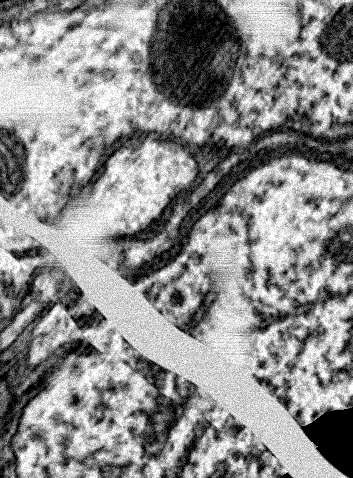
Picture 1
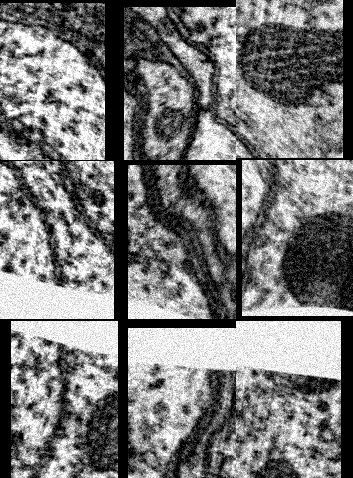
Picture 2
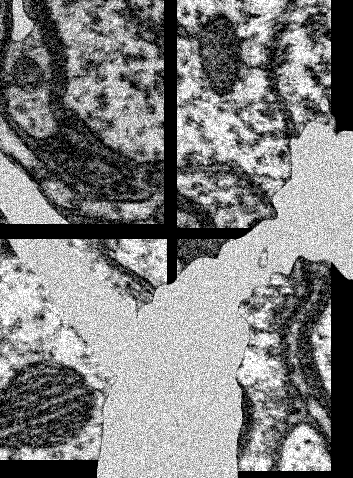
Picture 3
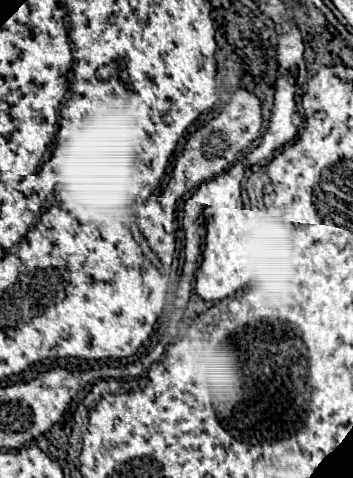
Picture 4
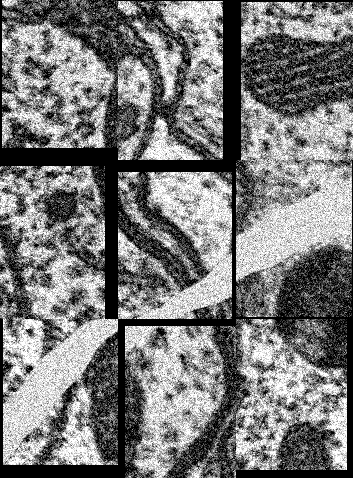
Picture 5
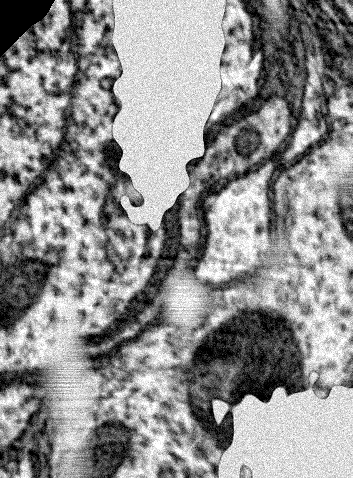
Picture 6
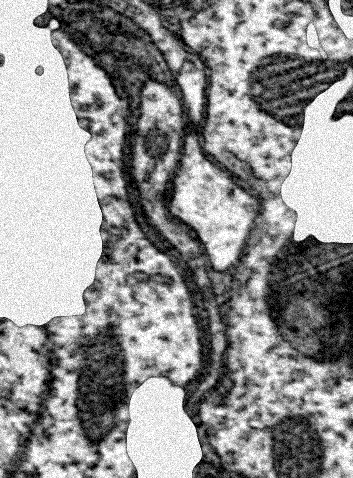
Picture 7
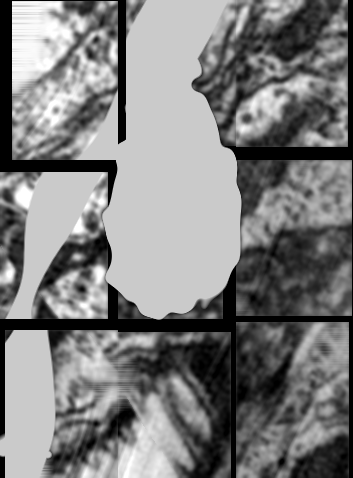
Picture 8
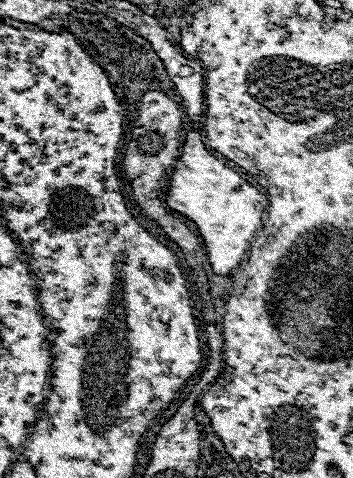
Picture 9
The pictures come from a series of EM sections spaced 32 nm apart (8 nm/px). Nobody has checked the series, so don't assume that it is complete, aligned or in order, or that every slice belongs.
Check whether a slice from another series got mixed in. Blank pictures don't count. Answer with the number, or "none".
8

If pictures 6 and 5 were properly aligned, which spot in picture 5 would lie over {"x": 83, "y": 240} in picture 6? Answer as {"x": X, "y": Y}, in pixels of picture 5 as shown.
{"x": 95, "y": 287}

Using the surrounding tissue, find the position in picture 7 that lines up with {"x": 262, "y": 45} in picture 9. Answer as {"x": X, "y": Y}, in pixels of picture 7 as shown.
{"x": 268, "y": 44}

